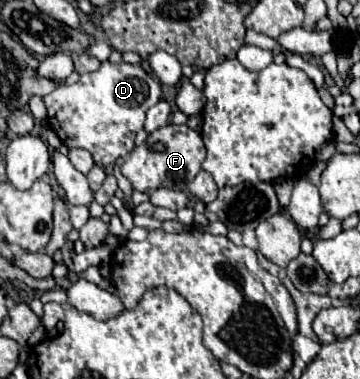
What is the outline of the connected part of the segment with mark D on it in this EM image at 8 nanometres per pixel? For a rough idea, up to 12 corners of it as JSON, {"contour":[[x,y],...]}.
{"contour":[[103,62],[45,98],[51,130],[95,164],[135,148],[161,82]]}

